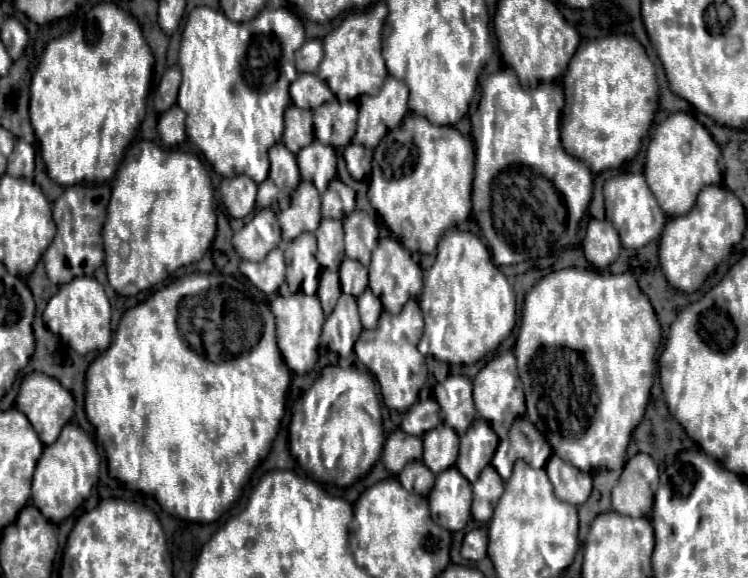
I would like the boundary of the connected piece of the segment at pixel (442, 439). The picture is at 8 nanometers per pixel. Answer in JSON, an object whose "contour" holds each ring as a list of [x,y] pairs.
{"contour":[[[440,424],[432,432],[426,432],[422,440],[424,440],[424,464],[434,474],[440,474],[444,472],[444,468],[454,466],[458,452],[458,434],[452,432],[452,428]]]}

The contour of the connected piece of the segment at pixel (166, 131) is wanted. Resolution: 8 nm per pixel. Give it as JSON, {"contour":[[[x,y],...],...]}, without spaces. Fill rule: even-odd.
{"contour":[[[172,106],[158,120],[158,134],[166,146],[174,146],[186,140],[186,112]]]}

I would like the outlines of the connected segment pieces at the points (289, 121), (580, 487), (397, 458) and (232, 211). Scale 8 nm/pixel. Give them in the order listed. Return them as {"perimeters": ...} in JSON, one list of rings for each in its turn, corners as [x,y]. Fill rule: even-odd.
{"perimeters":[[[[290,106],[284,114],[284,132],[281,142],[286,144],[286,148],[290,152],[298,152],[300,148],[308,146],[314,140],[314,128],[312,128],[312,112],[310,110],[302,110],[296,106]]],[[[552,454],[552,458],[546,464],[548,478],[554,486],[554,494],[568,502],[568,504],[584,504],[593,489],[592,475],[574,468],[572,464],[564,462],[560,456]]],[[[396,430],[386,438],[382,462],[386,470],[390,470],[392,474],[402,472],[410,460],[420,460],[420,458],[422,458],[420,436],[408,436],[406,432]]],[[[236,176],[236,178],[224,178],[220,184],[220,196],[222,204],[226,206],[228,214],[232,218],[244,218],[254,210],[256,200],[256,182],[248,176]]]]}

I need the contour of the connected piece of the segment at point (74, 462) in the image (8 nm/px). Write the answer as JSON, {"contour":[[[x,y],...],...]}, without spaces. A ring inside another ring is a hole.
{"contour":[[[66,424],[56,444],[46,446],[38,460],[31,486],[31,503],[54,524],[66,520],[90,496],[92,486],[98,482],[98,462],[96,444],[78,426]]]}

